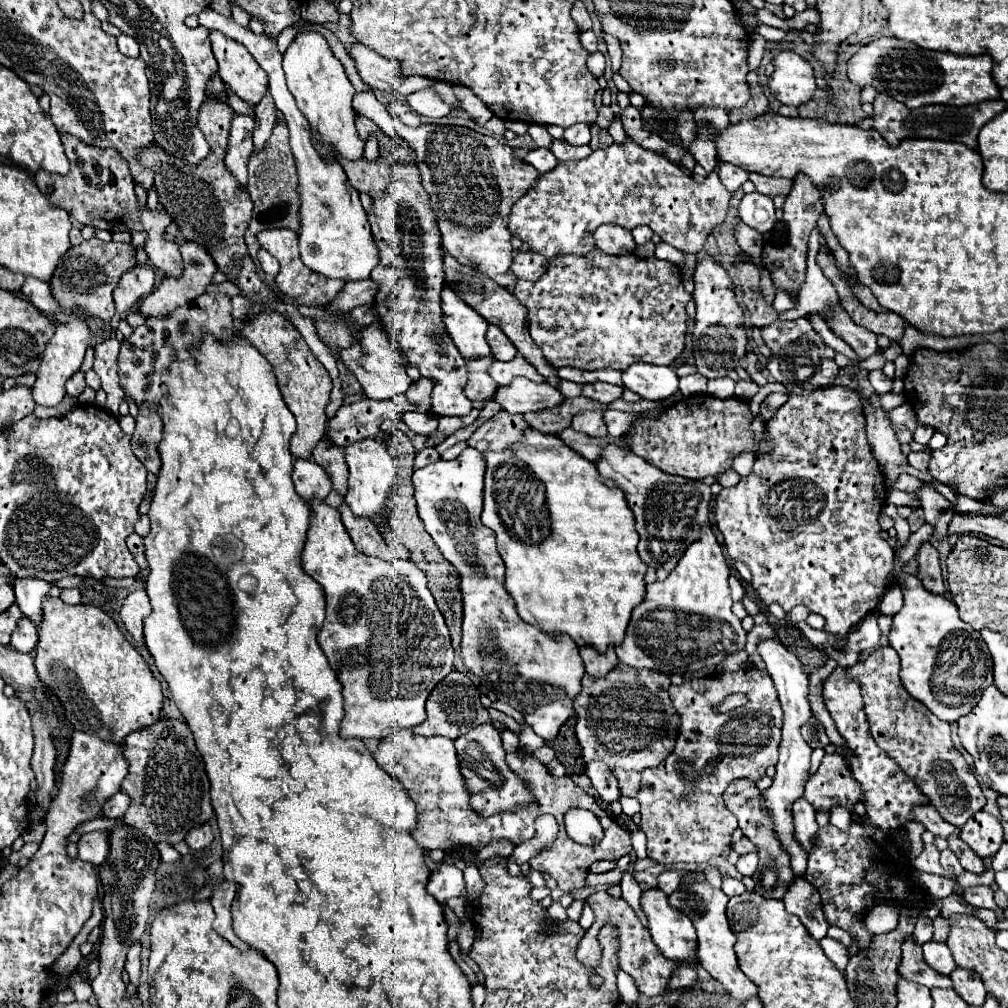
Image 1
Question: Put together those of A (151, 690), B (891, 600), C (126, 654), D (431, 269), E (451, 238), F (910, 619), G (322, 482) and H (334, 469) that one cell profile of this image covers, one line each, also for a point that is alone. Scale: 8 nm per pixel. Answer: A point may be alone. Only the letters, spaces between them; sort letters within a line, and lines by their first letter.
A C
B
D
E
F
G
H

